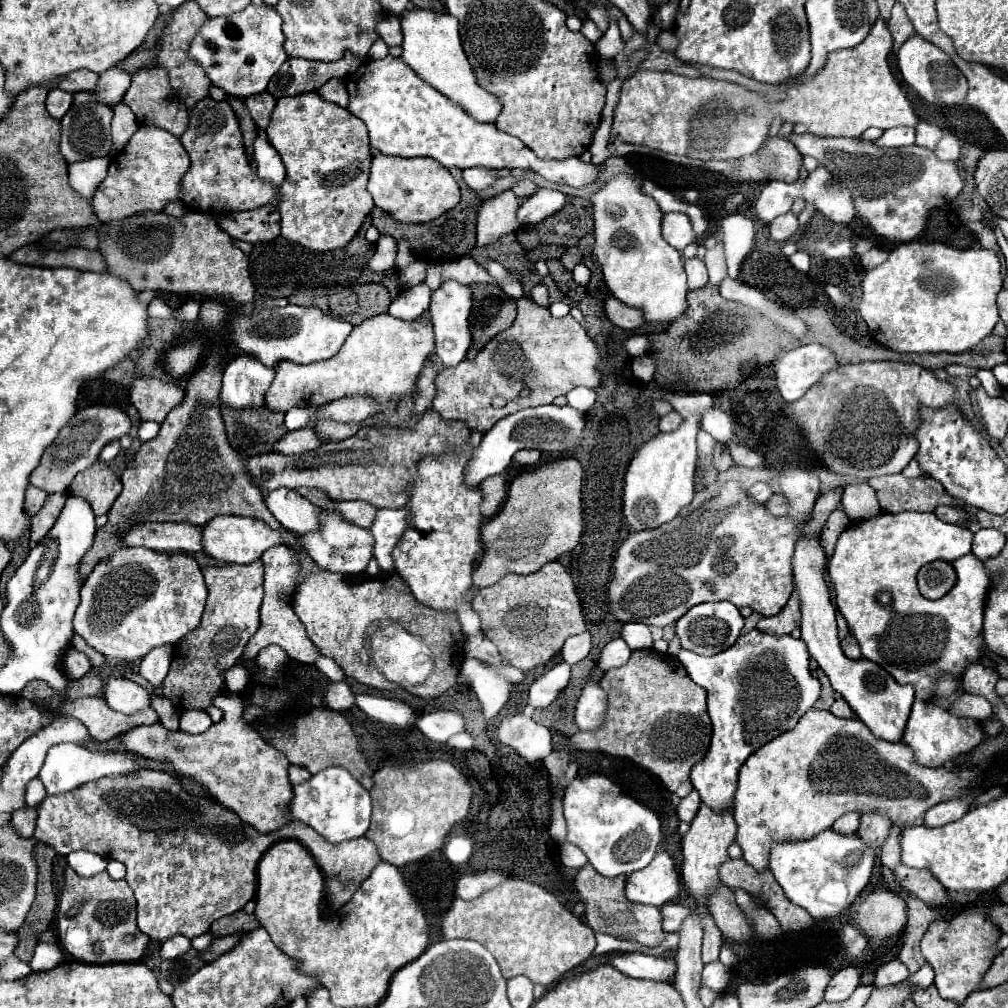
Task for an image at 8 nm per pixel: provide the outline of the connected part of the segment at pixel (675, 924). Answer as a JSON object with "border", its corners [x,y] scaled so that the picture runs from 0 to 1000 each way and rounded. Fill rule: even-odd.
{"border":[[[660,897],[656,901],[658,907],[658,925],[672,925],[676,921],[676,915],[680,913],[680,907],[684,907],[684,901],[678,897]]]}

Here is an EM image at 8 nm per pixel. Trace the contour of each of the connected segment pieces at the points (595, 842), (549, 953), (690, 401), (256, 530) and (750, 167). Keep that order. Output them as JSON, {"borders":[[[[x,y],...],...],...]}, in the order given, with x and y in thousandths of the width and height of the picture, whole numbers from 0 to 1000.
{"borders":[[[[598,768],[570,772],[561,784],[561,813],[564,837],[574,839],[586,859],[598,869],[624,869],[650,851],[656,837],[656,813],[642,800],[624,792]]],[[[503,871],[499,877],[483,883],[481,887],[477,887],[469,895],[461,895],[461,893],[453,891],[449,895],[449,899],[445,901],[445,905],[441,907],[438,921],[439,921],[441,931],[465,931],[465,933],[477,935],[491,948],[501,970],[509,970],[509,968],[519,966],[525,972],[529,972],[531,976],[537,976],[541,980],[547,980],[551,974],[555,974],[559,970],[561,964],[568,962],[578,952],[582,952],[592,938],[590,925],[586,919],[582,919],[580,915],[570,911],[551,891],[551,887],[543,885],[535,877],[529,877],[529,875],[523,875],[517,871]]],[[[659,388],[656,394],[678,413],[678,421],[662,431],[654,431],[640,438],[628,452],[618,482],[618,510],[624,526],[648,526],[666,518],[680,502],[686,500],[689,488],[691,464],[691,429],[695,427],[695,411],[707,404],[707,393],[700,390]]],[[[217,512],[211,518],[205,518],[201,524],[201,548],[213,556],[231,558],[231,560],[249,560],[259,554],[259,550],[279,538],[279,528],[269,526],[263,518],[243,512]]],[[[763,135],[759,145],[751,153],[735,157],[733,163],[735,175],[749,181],[755,179],[789,181],[793,177],[797,155],[781,137]]]]}

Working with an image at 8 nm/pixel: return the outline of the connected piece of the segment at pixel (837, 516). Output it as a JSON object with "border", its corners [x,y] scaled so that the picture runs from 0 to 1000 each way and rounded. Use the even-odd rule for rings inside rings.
{"border":[[[833,505],[828,506],[822,512],[818,522],[816,522],[816,528],[813,529],[813,538],[818,542],[818,548],[824,552],[826,550],[830,534],[832,530],[844,520],[843,515]]]}

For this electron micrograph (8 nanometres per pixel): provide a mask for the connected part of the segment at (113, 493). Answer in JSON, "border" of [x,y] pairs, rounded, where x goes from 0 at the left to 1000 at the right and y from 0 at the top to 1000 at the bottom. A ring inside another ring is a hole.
{"border":[[[100,456],[94,458],[94,462],[90,462],[88,466],[76,470],[72,482],[68,482],[68,490],[76,490],[88,496],[94,512],[106,510],[116,492],[120,490],[120,486],[122,486],[120,476]]]}

